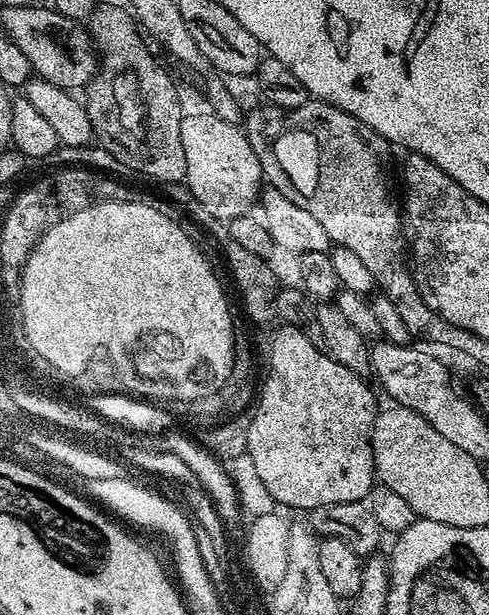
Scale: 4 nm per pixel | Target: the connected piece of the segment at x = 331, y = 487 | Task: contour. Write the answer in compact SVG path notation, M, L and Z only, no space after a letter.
M282 324L275 327L273 332L270 369L266 372L266 381L263 384L261 381L253 405L255 408L250 416L246 447L268 494L272 494L275 505L283 509L313 510L340 502L365 501L376 483L370 441L376 415L373 390L365 384L367 381L363 377L348 370L348 366L340 366L340 362L331 358L315 341L308 339L302 329Z

